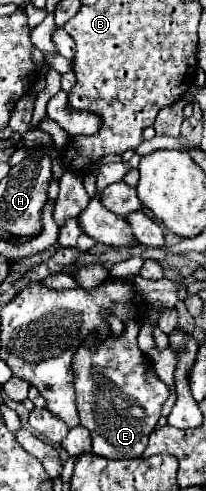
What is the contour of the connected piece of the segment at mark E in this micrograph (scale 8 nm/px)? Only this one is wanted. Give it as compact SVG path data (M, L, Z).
M129 317L123 321L123 333L113 335L105 343L89 337L73 355L75 403L81 425L89 429L93 439L93 455L105 459L137 459L147 447L149 433L157 427L161 405L169 397L169 387L157 377L153 363L141 353L137 335L141 321Z

